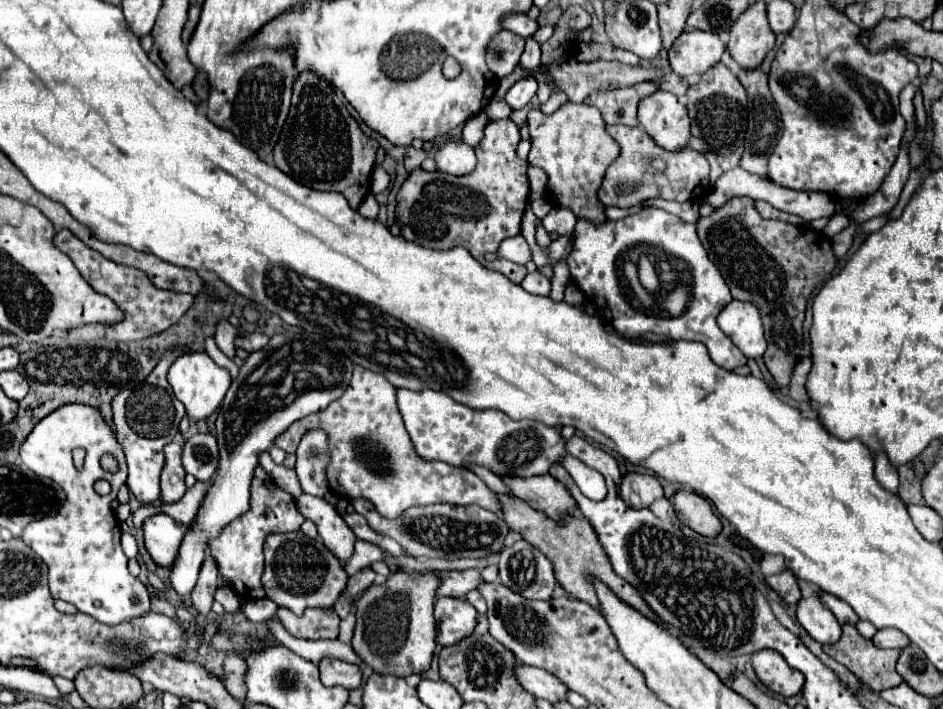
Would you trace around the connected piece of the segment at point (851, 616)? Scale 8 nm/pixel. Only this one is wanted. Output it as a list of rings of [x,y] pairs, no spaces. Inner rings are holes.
[[[817,591],[819,593],[819,599],[833,611],[833,615],[837,617],[837,621],[843,625],[843,623],[851,623],[851,625],[855,625],[857,621],[859,621],[859,617],[857,617],[857,613],[845,603],[845,601],[841,601],[839,597],[835,597],[835,595],[829,595],[829,593],[825,593],[825,591]]]

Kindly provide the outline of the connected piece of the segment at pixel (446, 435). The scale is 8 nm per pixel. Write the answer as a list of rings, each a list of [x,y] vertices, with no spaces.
[[[397,389],[397,407],[415,453],[427,461],[445,461],[453,467],[483,465],[497,477],[543,475],[553,463],[563,463],[583,495],[593,501],[601,501],[607,495],[603,475],[565,451],[561,427],[549,427],[533,419],[513,421],[501,411],[471,411],[469,407],[459,407],[459,403],[455,403],[443,391],[433,389]]]

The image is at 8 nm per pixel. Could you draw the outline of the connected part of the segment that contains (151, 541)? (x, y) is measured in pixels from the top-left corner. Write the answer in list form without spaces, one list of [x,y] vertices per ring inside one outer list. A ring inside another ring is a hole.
[[[165,513],[151,515],[143,521],[145,547],[157,565],[171,567],[171,559],[175,559],[185,531],[187,529],[181,523]]]

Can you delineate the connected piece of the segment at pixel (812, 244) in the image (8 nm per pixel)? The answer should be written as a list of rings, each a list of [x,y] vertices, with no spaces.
[[[733,197],[723,207],[715,209],[709,217],[701,217],[697,221],[697,235],[703,247],[707,249],[709,259],[713,261],[713,265],[721,271],[723,279],[727,281],[733,297],[739,301],[751,301],[761,311],[765,339],[769,343],[763,355],[763,361],[781,389],[789,385],[793,367],[799,361],[799,353],[803,349],[803,319],[805,319],[807,297],[817,287],[817,283],[821,283],[823,279],[831,275],[837,263],[833,249],[831,249],[831,239],[821,231],[815,231],[815,229],[809,231],[809,229],[811,227],[807,225],[797,227],[797,225],[783,223],[783,221],[763,219],[755,209],[755,201],[749,197]]]

